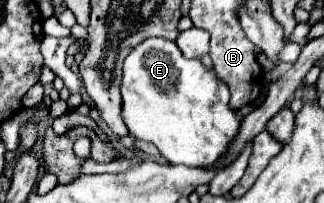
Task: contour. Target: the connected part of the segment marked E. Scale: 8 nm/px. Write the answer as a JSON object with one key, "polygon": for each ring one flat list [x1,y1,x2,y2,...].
{"polygon":[[163,38,145,40,145,48,133,48,123,64,123,120,129,128,129,134,139,140,155,144,161,156,169,164,185,164,193,168,211,168,227,154,229,144,239,132,241,120,253,110,253,106,243,106,233,110,229,106,229,88,221,78,201,64,201,60,187,60,175,42]]}

